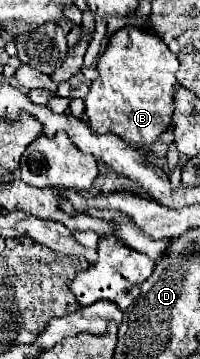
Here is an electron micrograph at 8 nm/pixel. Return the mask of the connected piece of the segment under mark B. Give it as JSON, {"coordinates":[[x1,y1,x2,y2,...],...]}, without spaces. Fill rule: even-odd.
{"coordinates":[[127,24,111,34,107,48,97,62,99,76,85,96,85,112,93,132,113,132,131,146,153,144,171,122,177,68,177,56,151,28]]}

